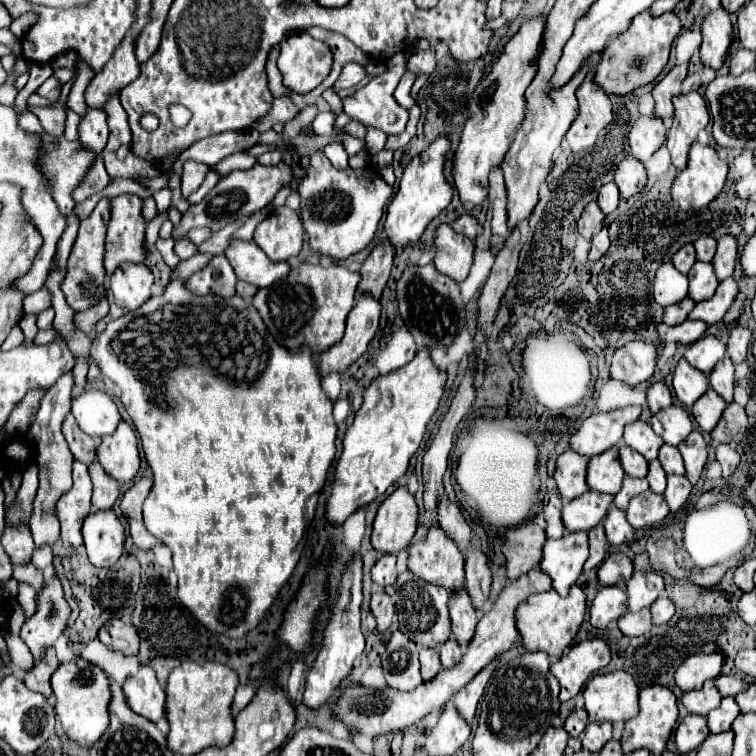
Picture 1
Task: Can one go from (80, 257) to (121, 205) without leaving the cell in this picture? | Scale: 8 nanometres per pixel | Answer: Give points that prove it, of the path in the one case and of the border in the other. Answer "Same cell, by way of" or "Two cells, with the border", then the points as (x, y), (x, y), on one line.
Two cells, with the border (107, 279), (103, 261), (106, 247), (107, 223), (110, 219), (110, 200)

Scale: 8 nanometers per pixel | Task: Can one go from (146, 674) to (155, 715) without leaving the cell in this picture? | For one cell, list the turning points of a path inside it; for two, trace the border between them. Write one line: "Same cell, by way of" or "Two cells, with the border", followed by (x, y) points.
Same cell, by way of (151, 705)

